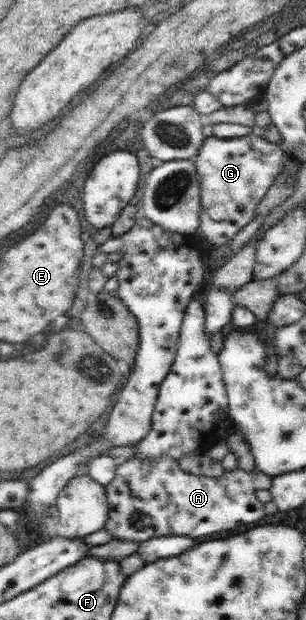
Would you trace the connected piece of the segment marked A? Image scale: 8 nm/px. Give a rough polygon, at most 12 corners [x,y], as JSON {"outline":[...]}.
{"outline":[[133,456],[105,485],[102,528],[138,542],[265,517],[272,475],[186,473]]}

